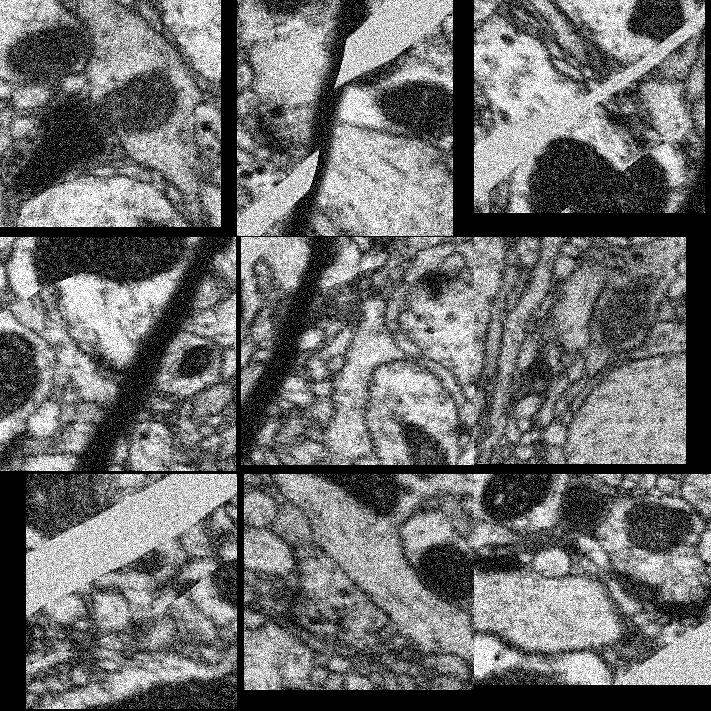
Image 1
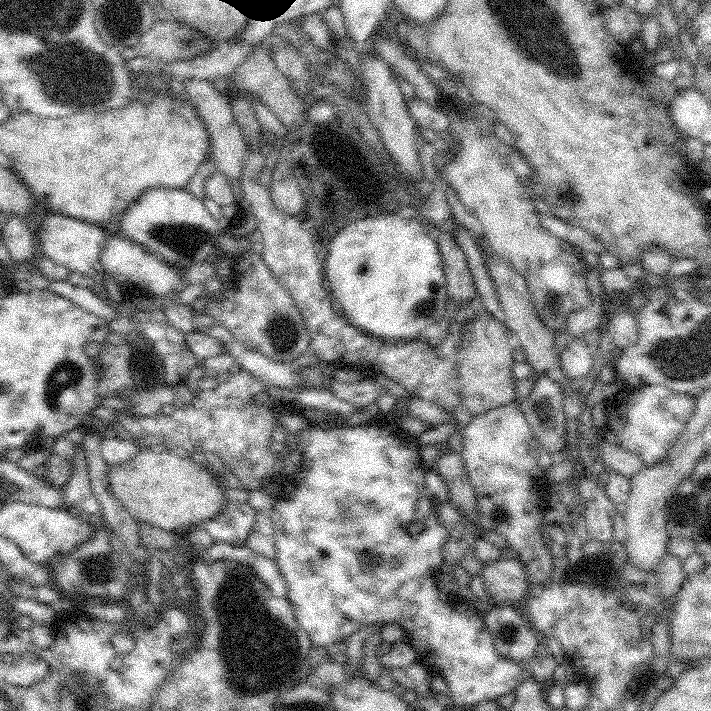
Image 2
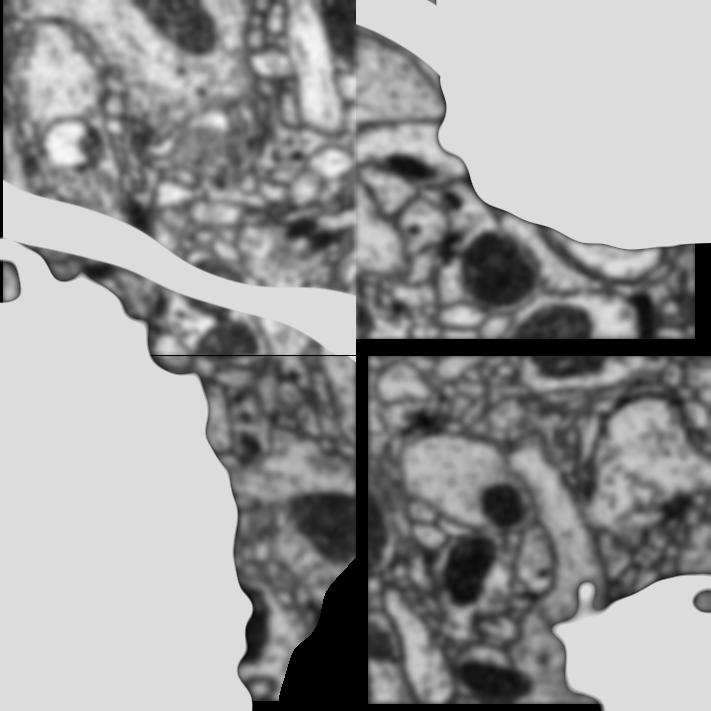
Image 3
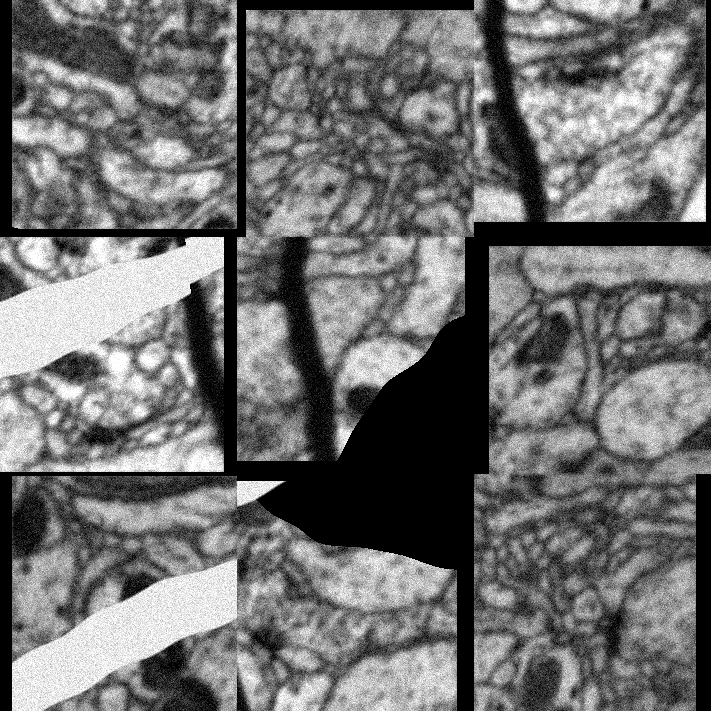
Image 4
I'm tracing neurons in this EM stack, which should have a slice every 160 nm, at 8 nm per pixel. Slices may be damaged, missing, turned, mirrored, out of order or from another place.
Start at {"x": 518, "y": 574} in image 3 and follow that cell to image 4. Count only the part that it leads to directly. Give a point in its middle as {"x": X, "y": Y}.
{"x": 113, "y": 701}

